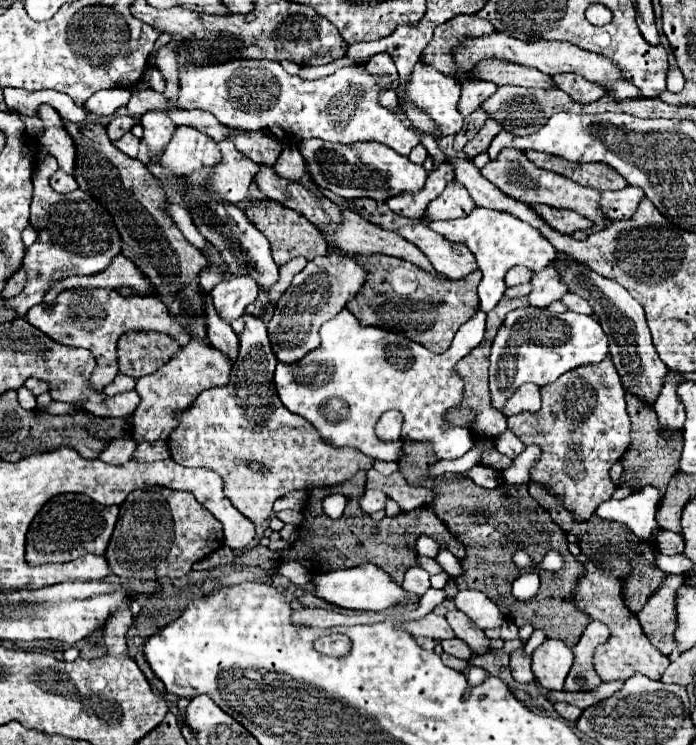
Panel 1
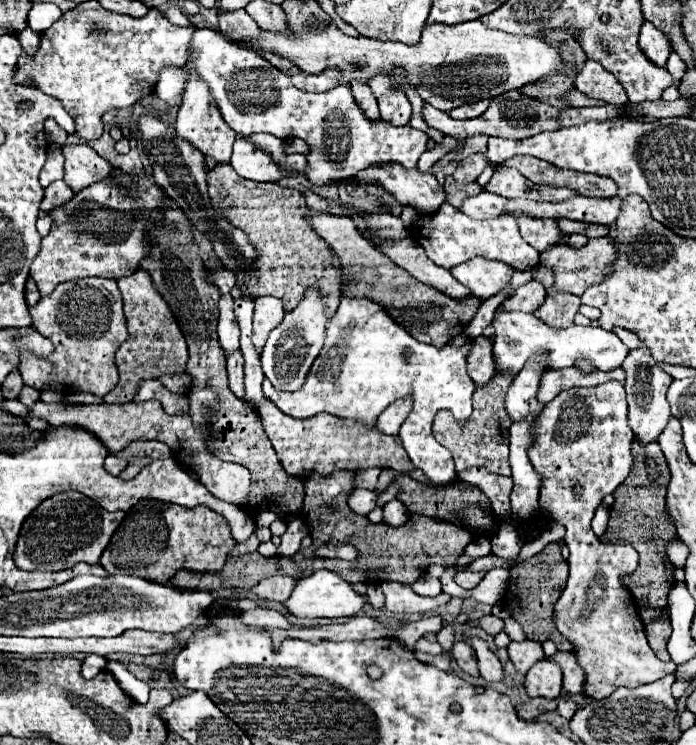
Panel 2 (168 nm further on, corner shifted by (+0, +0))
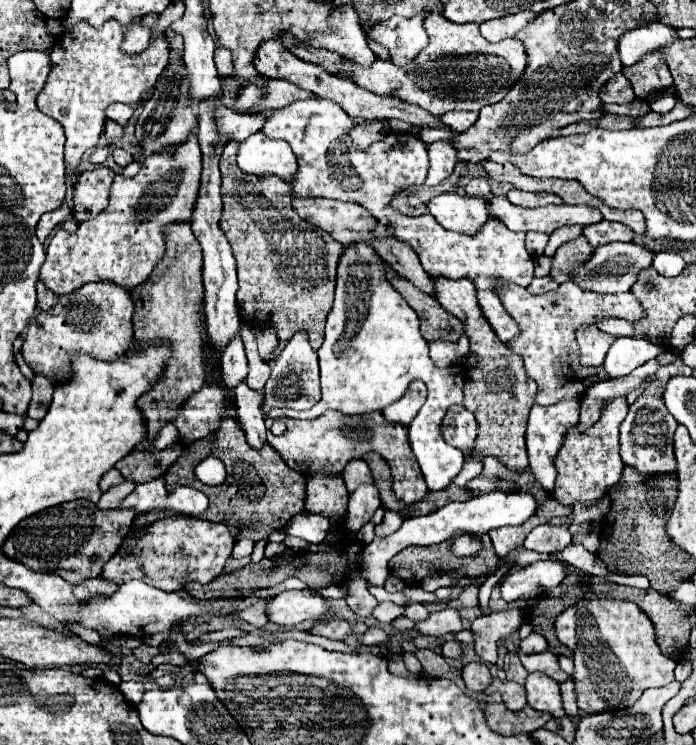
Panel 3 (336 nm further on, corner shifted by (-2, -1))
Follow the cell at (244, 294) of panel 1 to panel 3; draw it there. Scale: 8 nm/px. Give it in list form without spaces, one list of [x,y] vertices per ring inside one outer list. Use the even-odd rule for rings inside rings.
[[[240,337],[228,343],[228,347],[222,353],[220,367],[222,367],[222,383],[228,389],[234,389],[238,383],[242,383],[248,377],[248,361]]]

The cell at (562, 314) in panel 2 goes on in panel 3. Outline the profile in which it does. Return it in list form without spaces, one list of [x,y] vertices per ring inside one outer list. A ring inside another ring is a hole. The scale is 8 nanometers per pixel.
[[[572,281],[562,283],[556,291],[546,295],[530,295],[518,285],[500,285],[498,295],[506,311],[520,327],[520,337],[514,337],[506,345],[524,359],[526,373],[538,383],[534,403],[544,407],[556,405],[564,399],[582,399],[588,387],[598,381],[610,379],[604,367],[584,367],[580,363],[580,349],[576,343],[576,331],[580,327],[596,325],[604,317],[618,317],[630,323],[640,321],[644,317],[642,303],[636,301],[630,291],[616,295],[600,295],[584,291]]]

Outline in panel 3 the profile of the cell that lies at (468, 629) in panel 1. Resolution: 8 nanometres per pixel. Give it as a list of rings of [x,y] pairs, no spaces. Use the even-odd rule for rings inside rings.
[[[494,679],[492,681],[492,691],[500,691],[502,693],[502,699],[504,699],[504,705],[508,711],[520,711],[524,709],[526,705],[526,691],[522,685],[514,683],[514,681],[500,681],[500,679]]]

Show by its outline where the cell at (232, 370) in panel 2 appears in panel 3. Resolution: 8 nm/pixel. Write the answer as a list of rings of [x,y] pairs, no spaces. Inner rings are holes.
[[[244,381],[234,389],[234,399],[238,407],[238,419],[244,427],[246,441],[254,449],[262,449],[266,443],[266,427],[262,415],[262,391],[252,391]]]

